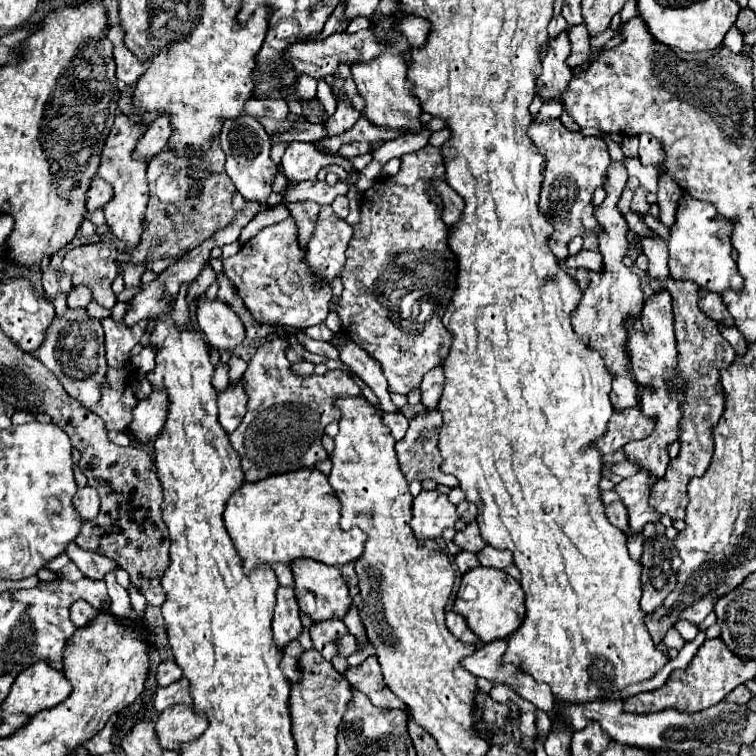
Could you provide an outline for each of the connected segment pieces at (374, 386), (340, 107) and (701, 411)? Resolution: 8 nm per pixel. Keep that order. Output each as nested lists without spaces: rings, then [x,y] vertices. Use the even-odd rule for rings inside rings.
[[[331,340],[341,350],[341,362],[349,366],[379,398],[379,408],[383,412],[397,412],[397,406],[391,402],[391,392],[387,386],[387,378],[383,376],[381,362],[377,362],[373,356],[369,356],[363,348],[359,348],[355,342],[343,342],[343,340]]]
[[[345,98],[337,100],[337,110],[327,120],[327,126],[329,126],[327,136],[335,136],[335,134],[341,134],[343,130],[349,130],[359,118],[361,118],[361,114],[357,114],[357,110],[353,110],[353,106],[349,106],[349,102],[345,102]],[[347,108],[351,108],[351,112],[347,112]]]
[[[673,278],[661,282],[661,286],[671,294],[673,298],[673,314],[675,314],[675,334],[677,334],[677,350],[679,350],[679,374],[683,374],[683,378],[687,380],[683,394],[685,398],[681,400],[681,410],[683,410],[683,418],[679,420],[679,442],[681,442],[681,450],[677,458],[669,460],[665,478],[659,478],[653,486],[653,498],[649,500],[651,506],[655,506],[659,512],[671,516],[673,520],[683,520],[685,518],[685,506],[687,506],[687,484],[691,478],[705,474],[705,470],[711,464],[713,458],[713,428],[717,426],[721,412],[725,412],[725,392],[721,390],[721,370],[729,368],[731,362],[735,360],[735,350],[729,346],[729,342],[725,342],[725,338],[719,332],[719,326],[711,320],[705,318],[705,314],[701,314],[699,308],[699,286],[695,282],[677,282]]]

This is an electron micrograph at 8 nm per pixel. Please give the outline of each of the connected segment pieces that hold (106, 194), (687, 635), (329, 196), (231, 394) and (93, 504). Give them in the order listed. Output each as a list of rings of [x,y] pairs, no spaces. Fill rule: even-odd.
[[[93,178],[91,188],[87,190],[87,210],[95,212],[111,200],[113,200],[113,188],[107,182],[103,182],[101,178]]]
[[[679,620],[677,624],[675,624],[675,628],[679,630],[679,634],[685,638],[685,640],[693,640],[693,636],[697,636],[697,626],[693,624],[693,622],[689,622],[689,620]]]
[[[339,180],[335,186],[329,186],[327,182],[299,182],[295,186],[291,186],[285,194],[281,204],[289,204],[289,202],[307,202],[313,200],[321,206],[331,204],[339,194],[347,194],[347,182]]]
[[[243,382],[237,386],[229,386],[225,392],[219,392],[219,424],[227,434],[233,434],[245,416],[247,396],[243,390]]]
[[[85,486],[85,488],[81,488],[75,494],[73,504],[79,510],[79,514],[81,514],[83,520],[93,520],[97,516],[97,512],[99,512],[99,494],[97,494],[95,488]]]

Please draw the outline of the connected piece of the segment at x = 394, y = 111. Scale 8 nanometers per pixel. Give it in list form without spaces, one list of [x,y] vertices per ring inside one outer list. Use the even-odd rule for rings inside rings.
[[[385,18],[385,22],[379,22],[377,28],[379,28],[381,36],[391,42],[391,48],[369,62],[351,66],[351,74],[353,74],[357,92],[365,100],[365,114],[363,116],[375,126],[393,128],[393,130],[401,132],[401,136],[417,134],[423,130],[425,124],[419,120],[423,110],[421,110],[421,104],[417,102],[417,98],[411,96],[411,82],[407,78],[411,64],[405,58],[405,54],[409,52],[409,48],[407,48],[409,44],[405,38],[401,38],[401,34],[397,34],[393,18]]]

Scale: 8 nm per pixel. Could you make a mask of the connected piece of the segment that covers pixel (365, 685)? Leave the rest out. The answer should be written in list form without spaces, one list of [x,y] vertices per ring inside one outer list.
[[[369,656],[361,666],[353,666],[343,674],[353,688],[367,694],[369,700],[379,708],[401,708],[409,714],[409,706],[403,706],[403,702],[389,692],[385,686],[381,664],[377,662],[377,656]]]

